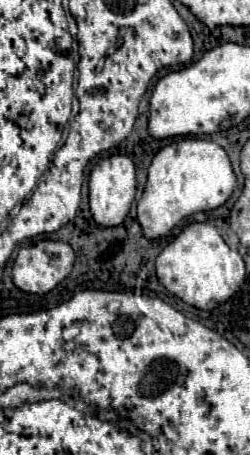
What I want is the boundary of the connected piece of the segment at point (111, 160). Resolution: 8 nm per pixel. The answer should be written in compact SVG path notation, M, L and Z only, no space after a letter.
M112 155L108 159L102 159L90 173L90 213L100 227L116 227L122 225L128 217L130 205L136 195L136 175L134 175L134 163L126 155Z

